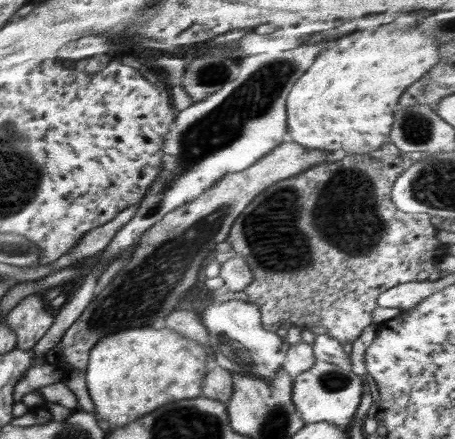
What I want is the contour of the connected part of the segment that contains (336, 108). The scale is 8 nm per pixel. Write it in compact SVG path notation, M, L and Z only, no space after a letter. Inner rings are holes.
M409 21L409 31L387 33L379 27L377 31L359 31L331 41L288 93L288 132L283 142L297 142L309 149L345 149L361 154L375 151L387 142L403 89L439 63L439 39L419 35L415 25Z

